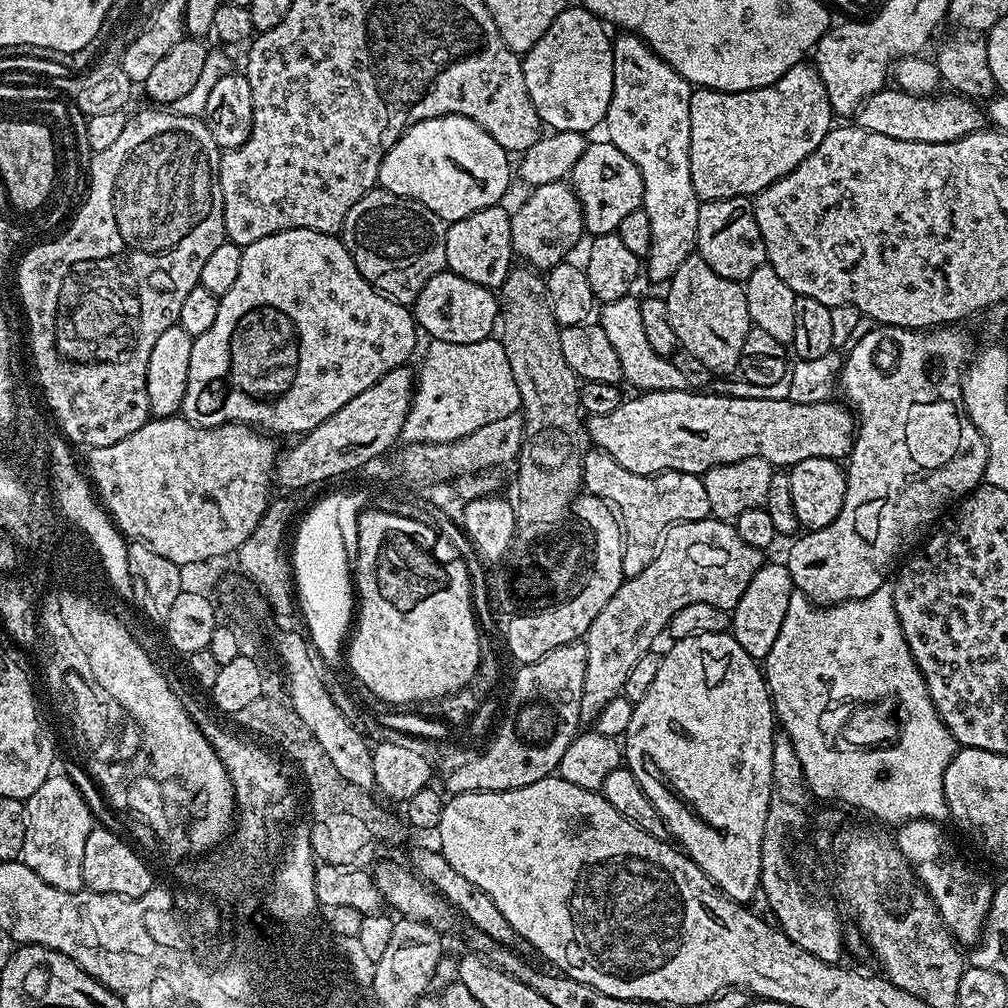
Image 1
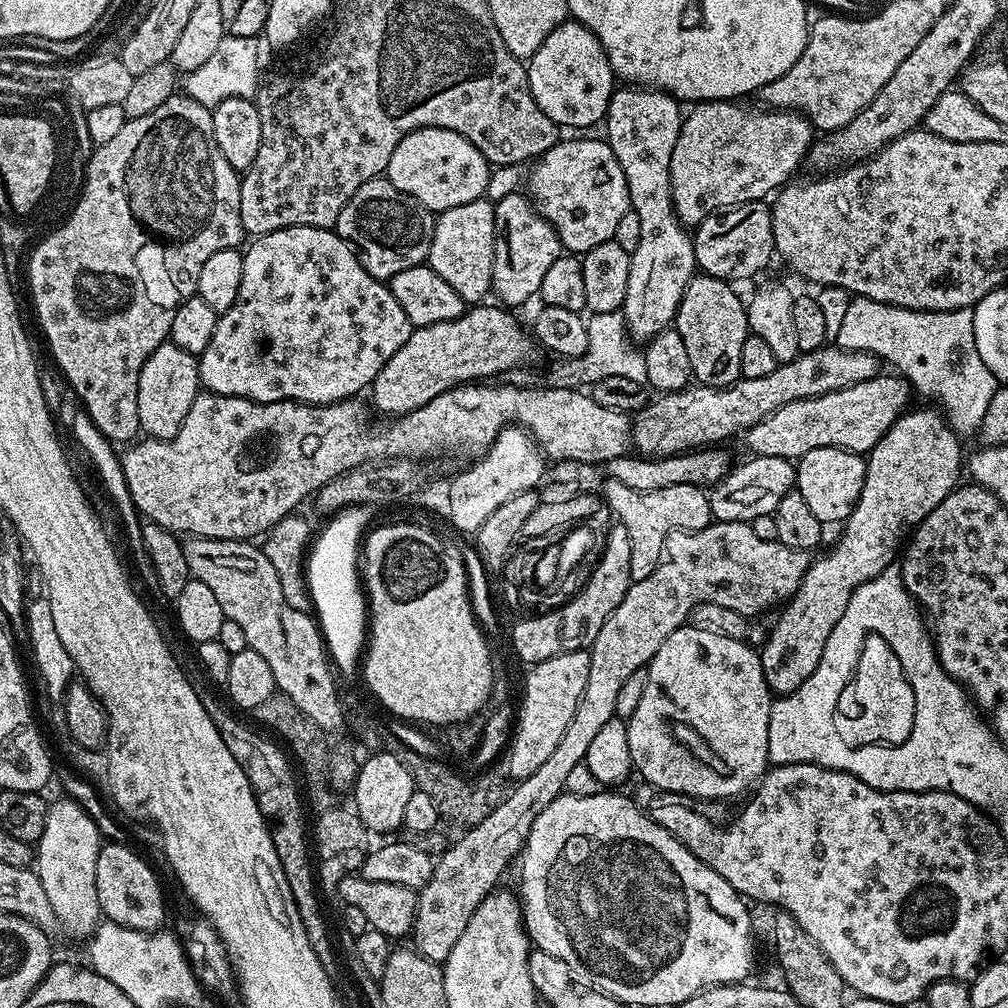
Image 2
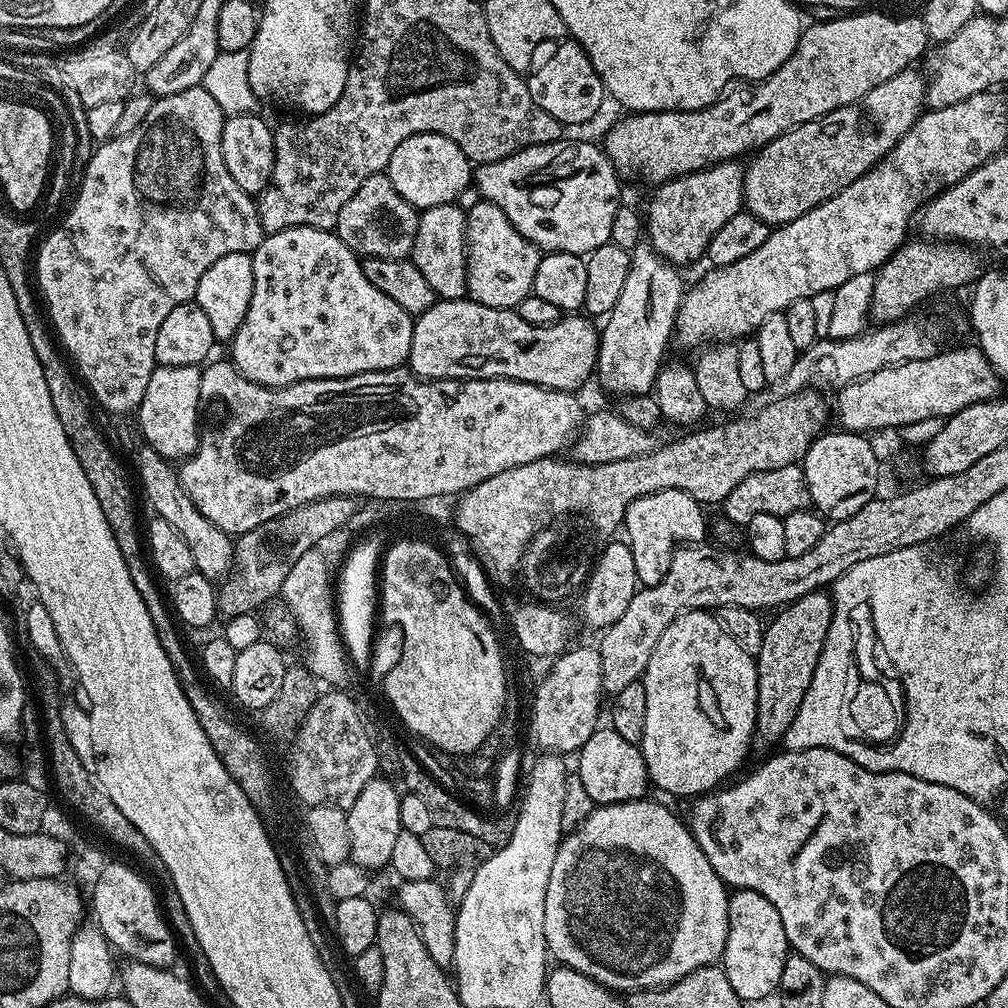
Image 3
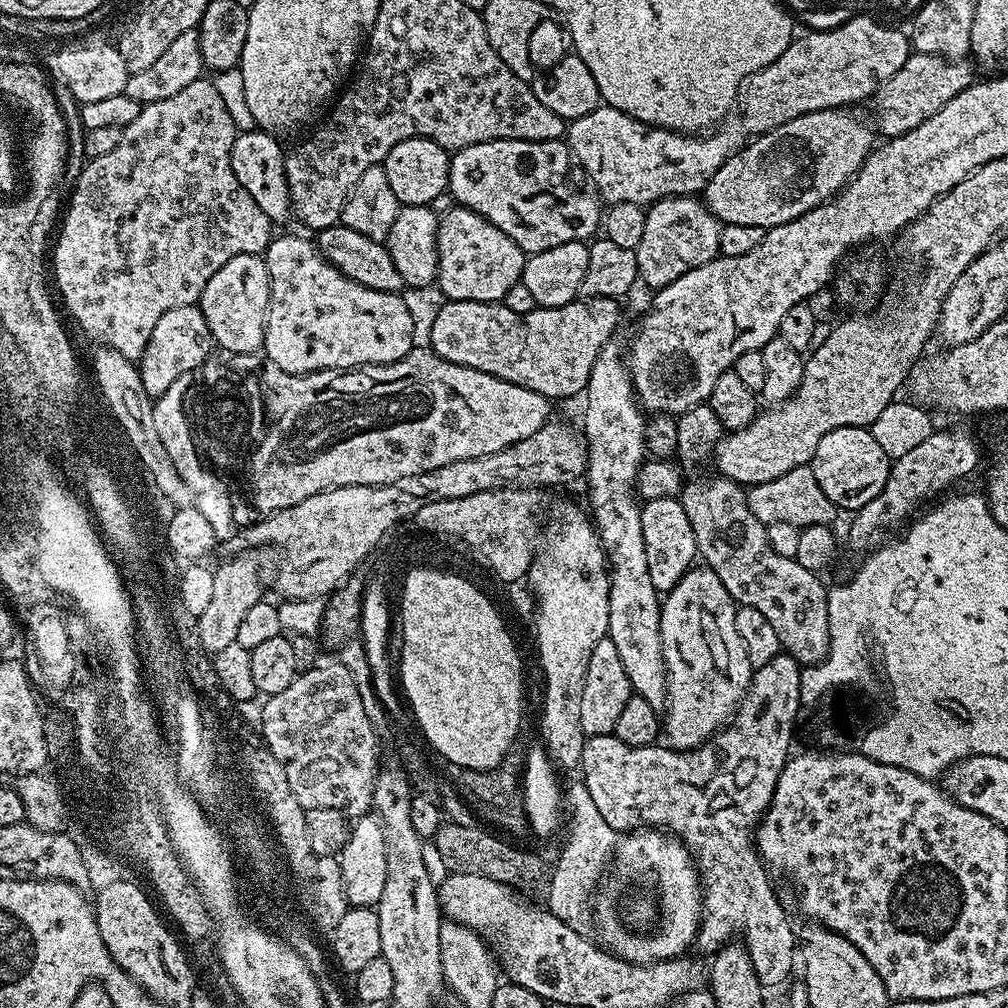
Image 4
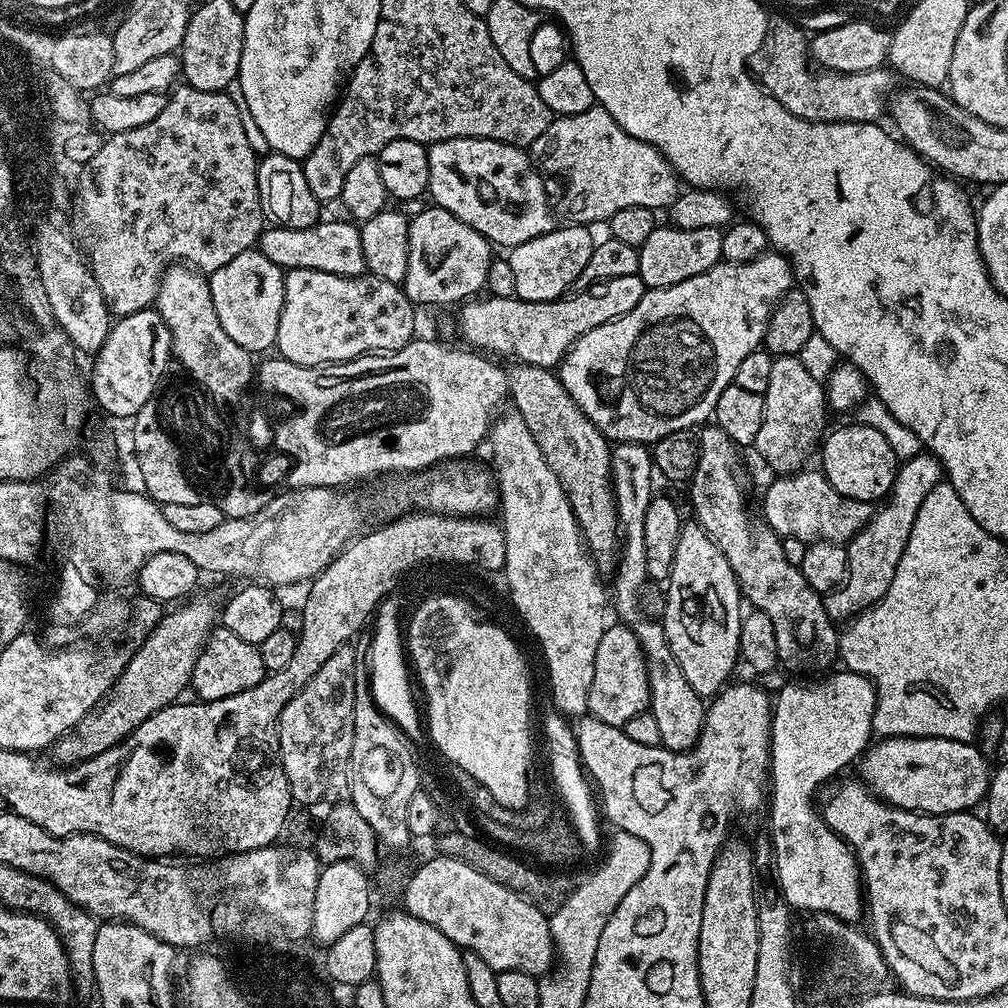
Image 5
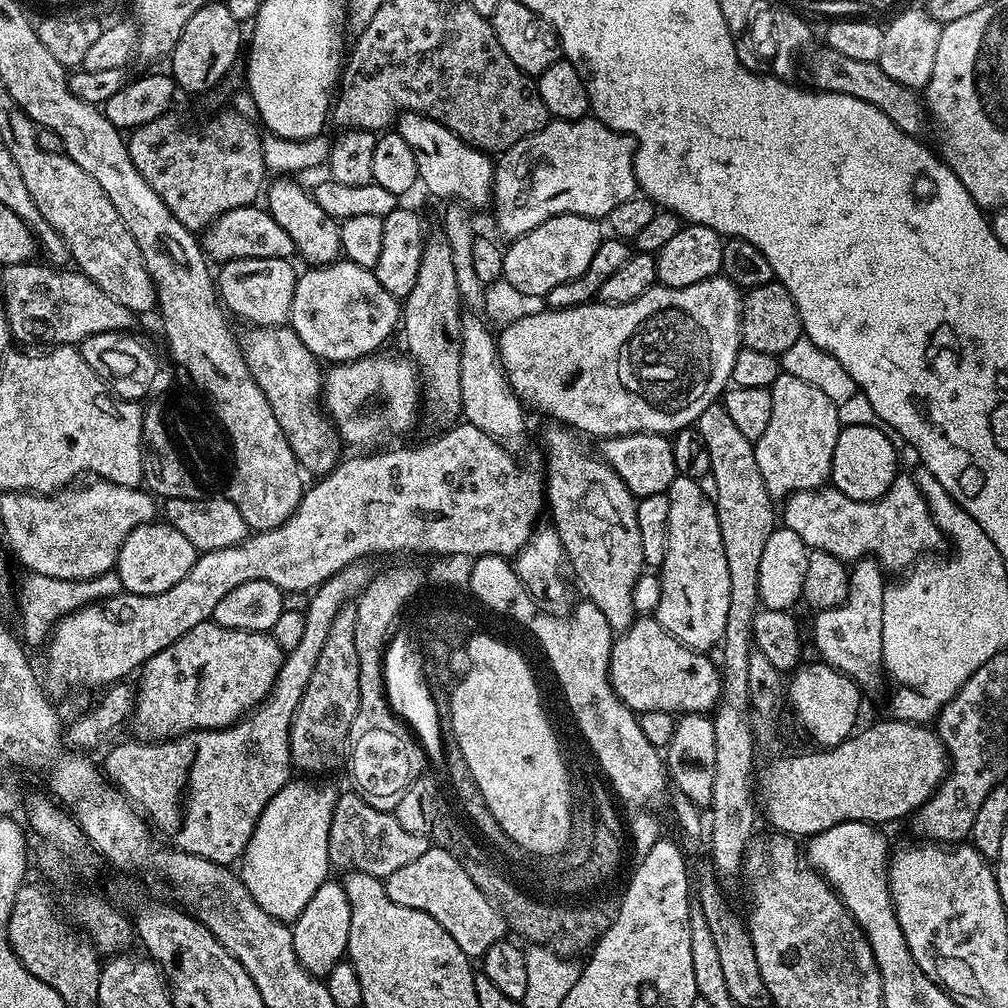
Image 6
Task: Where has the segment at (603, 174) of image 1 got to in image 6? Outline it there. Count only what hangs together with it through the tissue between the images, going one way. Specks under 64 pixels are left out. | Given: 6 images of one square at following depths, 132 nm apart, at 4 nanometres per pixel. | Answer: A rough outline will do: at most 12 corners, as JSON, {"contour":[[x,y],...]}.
{"contour":[[401,111],[419,183],[476,210],[494,160],[429,116]]}

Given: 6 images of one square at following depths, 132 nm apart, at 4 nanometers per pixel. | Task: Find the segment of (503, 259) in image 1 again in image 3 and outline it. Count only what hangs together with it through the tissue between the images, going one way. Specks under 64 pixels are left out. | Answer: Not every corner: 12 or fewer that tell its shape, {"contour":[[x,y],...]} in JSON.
{"contour":[[459,203],[420,212],[410,259],[439,299],[465,299]]}

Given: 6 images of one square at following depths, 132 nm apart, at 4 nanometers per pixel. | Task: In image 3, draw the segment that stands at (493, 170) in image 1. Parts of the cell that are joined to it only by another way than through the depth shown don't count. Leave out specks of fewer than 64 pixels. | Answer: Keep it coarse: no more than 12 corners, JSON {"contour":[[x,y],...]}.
{"contour":[[406,138],[386,175],[416,209],[459,201],[474,165],[450,138]]}

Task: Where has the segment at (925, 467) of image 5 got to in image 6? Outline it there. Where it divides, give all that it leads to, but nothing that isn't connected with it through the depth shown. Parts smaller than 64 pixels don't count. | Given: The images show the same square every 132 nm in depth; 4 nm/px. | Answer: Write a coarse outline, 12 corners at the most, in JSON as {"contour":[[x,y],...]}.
{"contour":[[855,561],[848,596],[815,613],[819,659],[869,694],[885,687],[885,569]]}

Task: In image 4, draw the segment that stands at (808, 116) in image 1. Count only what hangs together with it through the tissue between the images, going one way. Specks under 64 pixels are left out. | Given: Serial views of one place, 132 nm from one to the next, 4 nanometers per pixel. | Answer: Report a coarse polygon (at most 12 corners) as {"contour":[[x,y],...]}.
{"contour":[[696,196],[646,211],[639,283],[665,288],[720,255],[721,223]]}

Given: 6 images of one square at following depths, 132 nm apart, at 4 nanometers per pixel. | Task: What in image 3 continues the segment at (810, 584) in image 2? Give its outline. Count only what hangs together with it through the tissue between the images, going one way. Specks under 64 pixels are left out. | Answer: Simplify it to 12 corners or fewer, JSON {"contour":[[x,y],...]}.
{"contour":[[811,592],[767,621],[756,736],[783,741],[830,630]]}

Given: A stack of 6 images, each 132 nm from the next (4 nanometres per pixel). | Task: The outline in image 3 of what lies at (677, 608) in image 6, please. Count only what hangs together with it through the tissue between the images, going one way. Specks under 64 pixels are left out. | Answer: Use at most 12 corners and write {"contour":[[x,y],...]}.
{"contour":[[711,611],[642,683],[649,781],[695,798],[756,736],[756,661]]}

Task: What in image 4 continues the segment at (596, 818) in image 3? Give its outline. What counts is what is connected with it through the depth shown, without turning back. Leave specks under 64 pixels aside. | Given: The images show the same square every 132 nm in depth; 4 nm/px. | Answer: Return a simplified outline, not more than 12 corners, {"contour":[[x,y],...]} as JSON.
{"contour":[[664,830],[617,839],[594,892],[599,943],[673,960],[700,931],[688,847]]}

